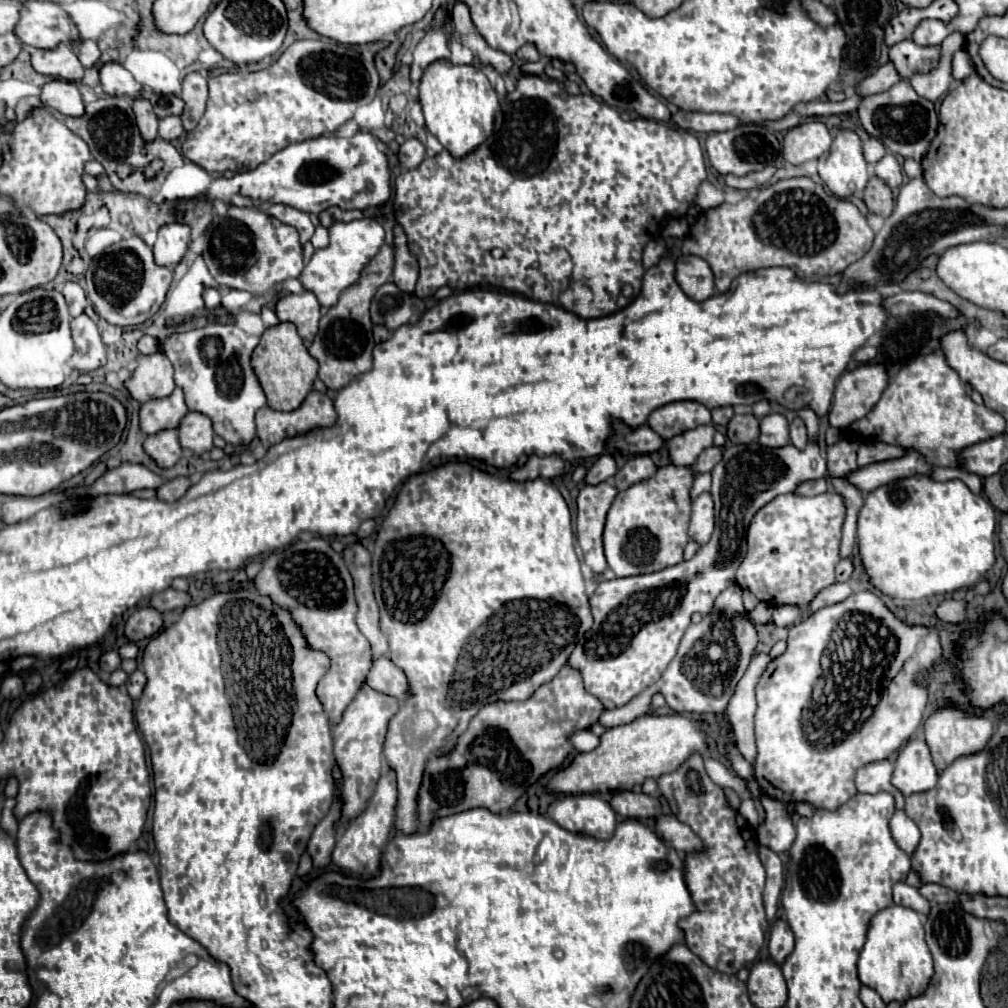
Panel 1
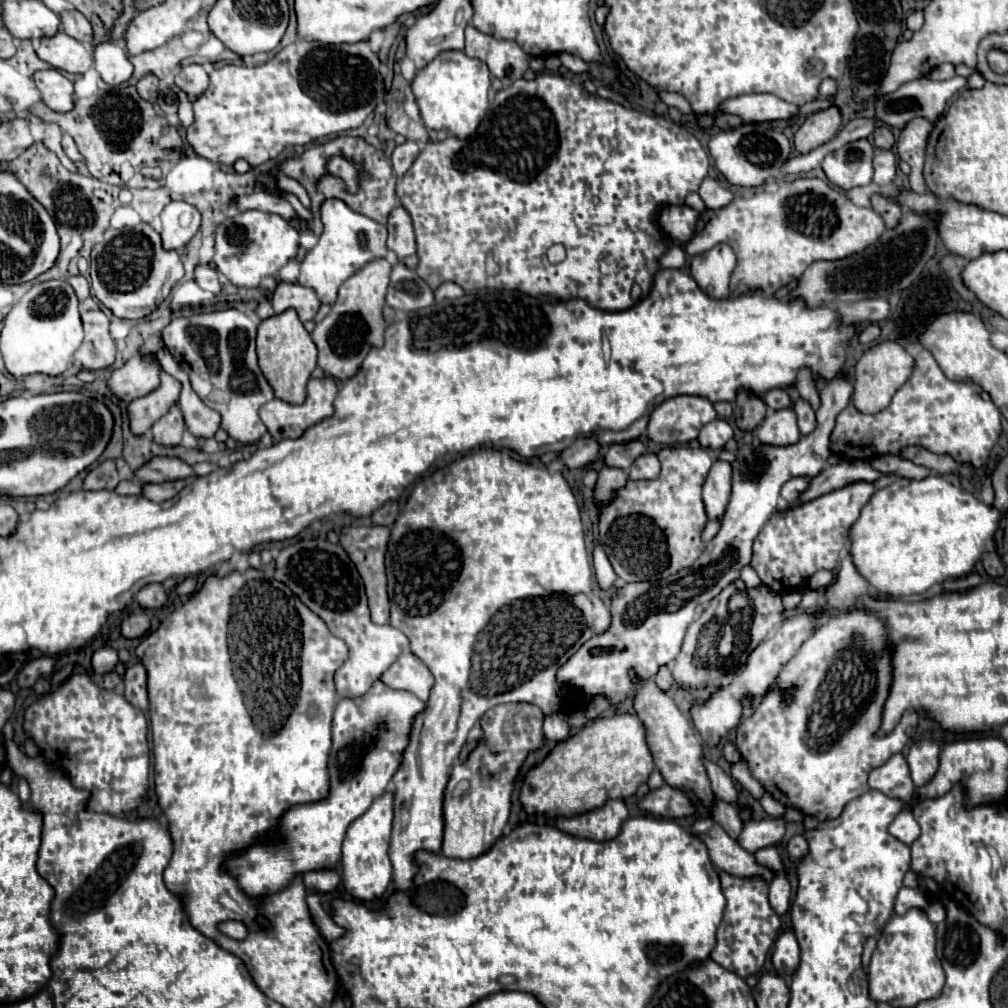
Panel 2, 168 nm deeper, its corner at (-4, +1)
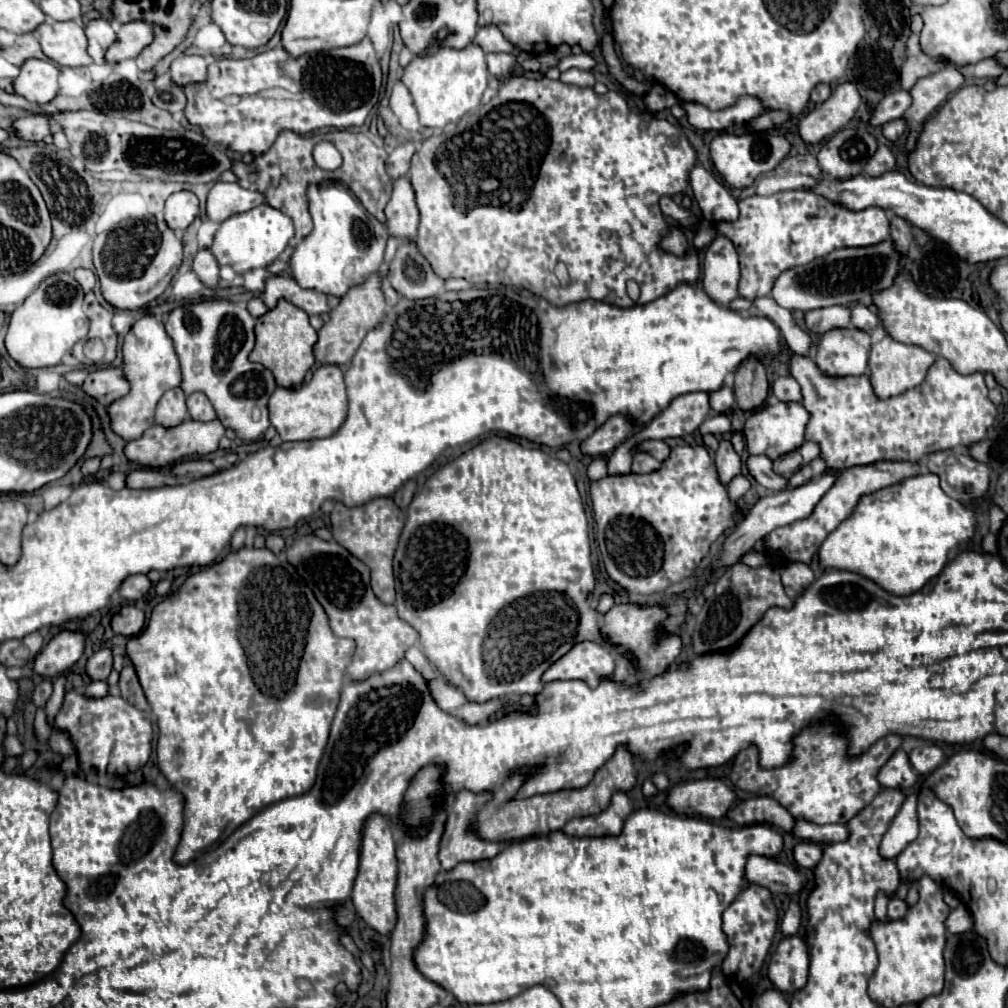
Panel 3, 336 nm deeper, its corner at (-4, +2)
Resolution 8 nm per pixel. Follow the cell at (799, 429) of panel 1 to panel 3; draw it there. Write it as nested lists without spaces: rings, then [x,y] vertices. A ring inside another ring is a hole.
[[[792,355],[788,371],[802,387],[802,405],[812,413],[806,441],[814,441],[820,447],[820,457],[832,473],[882,459],[920,461],[928,453],[968,447],[984,439],[996,419],[996,407],[988,399],[984,375],[960,375],[944,357],[936,359],[920,387],[888,399],[880,399],[874,393],[868,373],[830,377],[818,369],[812,357]]]

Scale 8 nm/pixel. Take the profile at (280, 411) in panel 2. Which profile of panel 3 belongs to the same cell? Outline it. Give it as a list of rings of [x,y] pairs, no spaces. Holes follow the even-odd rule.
[[[320,365],[314,371],[310,383],[288,389],[276,387],[268,407],[270,407],[270,423],[276,427],[282,441],[306,441],[330,437],[340,429],[348,413],[344,373],[338,365]]]

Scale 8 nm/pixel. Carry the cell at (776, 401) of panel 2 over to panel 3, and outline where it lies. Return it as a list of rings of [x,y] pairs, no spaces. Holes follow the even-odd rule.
[[[778,377],[772,385],[772,391],[774,395],[780,399],[780,401],[802,401],[802,391],[800,391],[800,385],[794,377]]]

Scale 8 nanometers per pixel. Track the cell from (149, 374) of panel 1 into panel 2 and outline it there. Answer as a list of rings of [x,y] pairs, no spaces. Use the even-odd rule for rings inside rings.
[[[156,354],[132,356],[128,364],[110,374],[108,386],[124,402],[154,392],[160,386],[160,362]]]

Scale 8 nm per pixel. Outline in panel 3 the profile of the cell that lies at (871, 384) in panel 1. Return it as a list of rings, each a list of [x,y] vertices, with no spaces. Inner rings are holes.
[[[884,337],[880,343],[874,343],[870,349],[870,377],[872,377],[876,395],[886,399],[886,397],[900,395],[906,389],[920,385],[934,361],[936,361],[936,355],[918,345],[906,345],[890,337]]]

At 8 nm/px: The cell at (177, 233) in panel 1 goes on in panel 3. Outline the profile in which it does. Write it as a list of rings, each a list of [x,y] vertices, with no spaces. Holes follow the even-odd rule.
[[[178,191],[172,193],[166,201],[166,209],[164,209],[164,217],[168,227],[176,229],[176,231],[184,231],[194,217],[200,213],[198,207],[198,197],[192,191]]]

